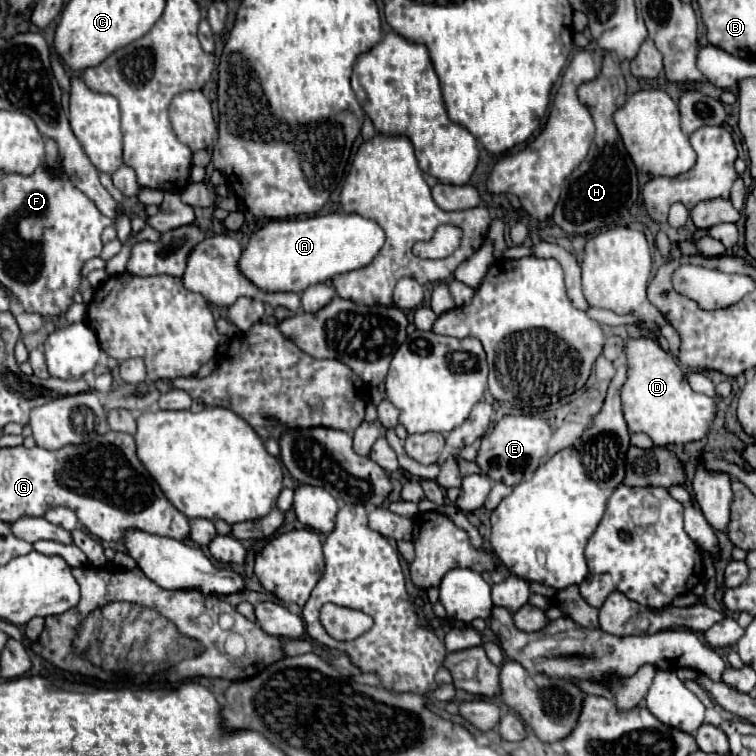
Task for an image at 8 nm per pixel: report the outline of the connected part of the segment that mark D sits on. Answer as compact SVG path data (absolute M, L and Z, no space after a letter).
M627 337L625 339L625 365L627 365L627 379L621 387L621 407L631 433L647 433L655 445L679 445L689 441L699 441L707 435L709 425L715 417L717 405L703 393L695 393L689 387L687 373L677 365L671 353L663 351L655 339L647 337Z

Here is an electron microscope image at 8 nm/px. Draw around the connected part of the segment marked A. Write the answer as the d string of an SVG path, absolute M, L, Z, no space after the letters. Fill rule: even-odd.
M327 213L305 219L271 221L249 239L241 255L241 273L265 291L303 293L309 285L331 281L335 275L367 267L381 251L385 233L373 219L357 213Z

